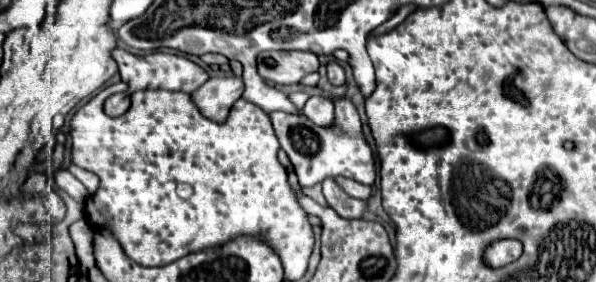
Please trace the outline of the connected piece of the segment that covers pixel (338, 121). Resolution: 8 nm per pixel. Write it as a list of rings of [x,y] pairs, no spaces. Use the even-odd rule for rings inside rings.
[[[349,98],[335,100],[335,126],[333,128],[321,128],[321,126],[315,126],[305,116],[295,116],[295,114],[285,114],[285,112],[273,112],[269,114],[269,118],[273,122],[281,148],[287,152],[289,160],[293,162],[295,176],[301,188],[315,186],[323,182],[327,176],[347,176],[367,186],[375,184],[373,152],[363,138],[361,118]]]

